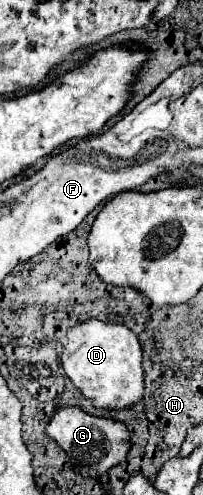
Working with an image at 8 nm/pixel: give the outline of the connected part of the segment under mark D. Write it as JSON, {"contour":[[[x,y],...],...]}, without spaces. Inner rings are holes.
{"contour":[[[87,319],[67,331],[67,341],[61,351],[61,363],[73,385],[97,409],[123,409],[143,399],[143,365],[141,347],[133,331],[121,323]]]}

